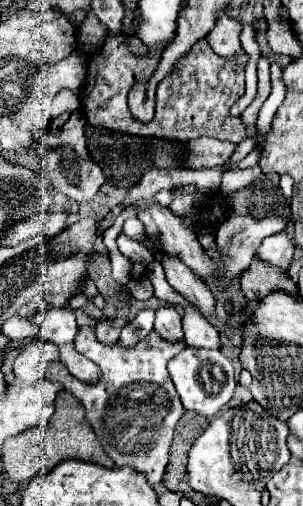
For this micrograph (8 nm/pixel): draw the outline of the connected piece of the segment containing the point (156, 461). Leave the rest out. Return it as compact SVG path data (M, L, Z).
M89 325L79 329L75 347L99 365L101 381L87 385L59 365L51 365L51 377L59 377L63 387L83 403L95 435L117 467L131 467L133 471L143 473L147 481L161 481L169 461L169 445L175 425L185 413L169 377L167 361L175 357L185 343L167 343L157 333L149 333L131 349L125 349L119 343L107 347L97 341L95 329Z

